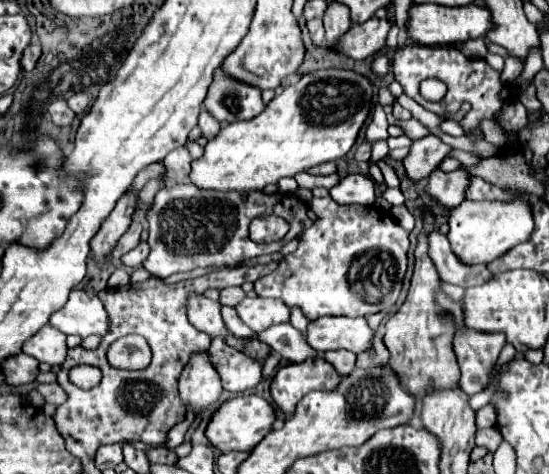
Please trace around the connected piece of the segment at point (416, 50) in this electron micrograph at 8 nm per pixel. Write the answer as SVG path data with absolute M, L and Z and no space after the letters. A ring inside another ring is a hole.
M418 43L404 45L404 47L400 47L400 49L394 53L392 71L394 71L396 81L402 83L404 93L410 95L410 97L412 97L416 103L420 103L424 109L436 113L438 117L444 117L444 115L448 115L448 113L454 115L454 113L460 111L460 107L462 107L464 103L468 103L468 105L470 105L470 111L468 111L466 117L460 119L458 123L462 125L462 129L466 131L466 135L468 135L468 139L470 139L472 143L478 141L476 135L474 135L474 129L480 129L480 123L482 123L484 119L494 121L494 117L502 111L504 103L506 103L506 101L512 97L512 93L514 93L514 87L502 81L502 73L496 71L496 69L492 69L484 59L470 59L470 57L466 57L462 51L458 51L456 47L450 47L450 45L444 45L444 47L422 47L422 45L418 45ZM430 77L440 79L440 81L448 87L448 91L446 91L446 95L444 95L442 101L432 103L432 101L426 101L426 99L420 95L420 91L418 91L420 81L430 79Z

